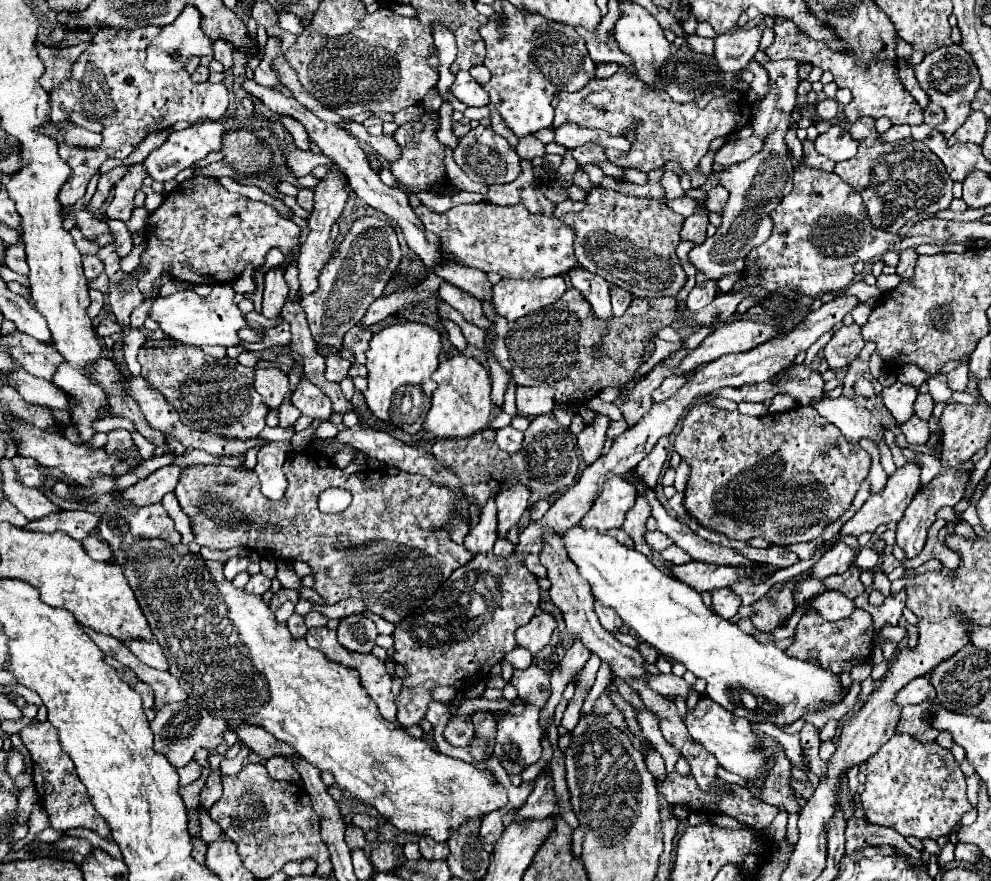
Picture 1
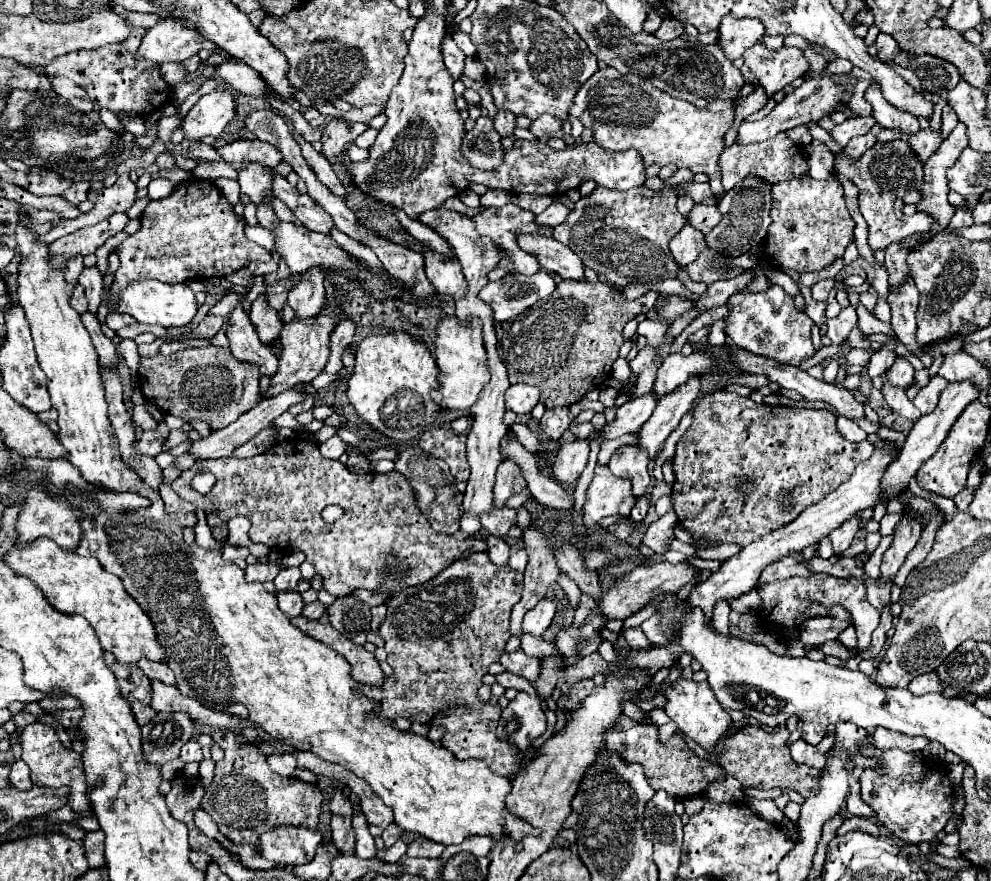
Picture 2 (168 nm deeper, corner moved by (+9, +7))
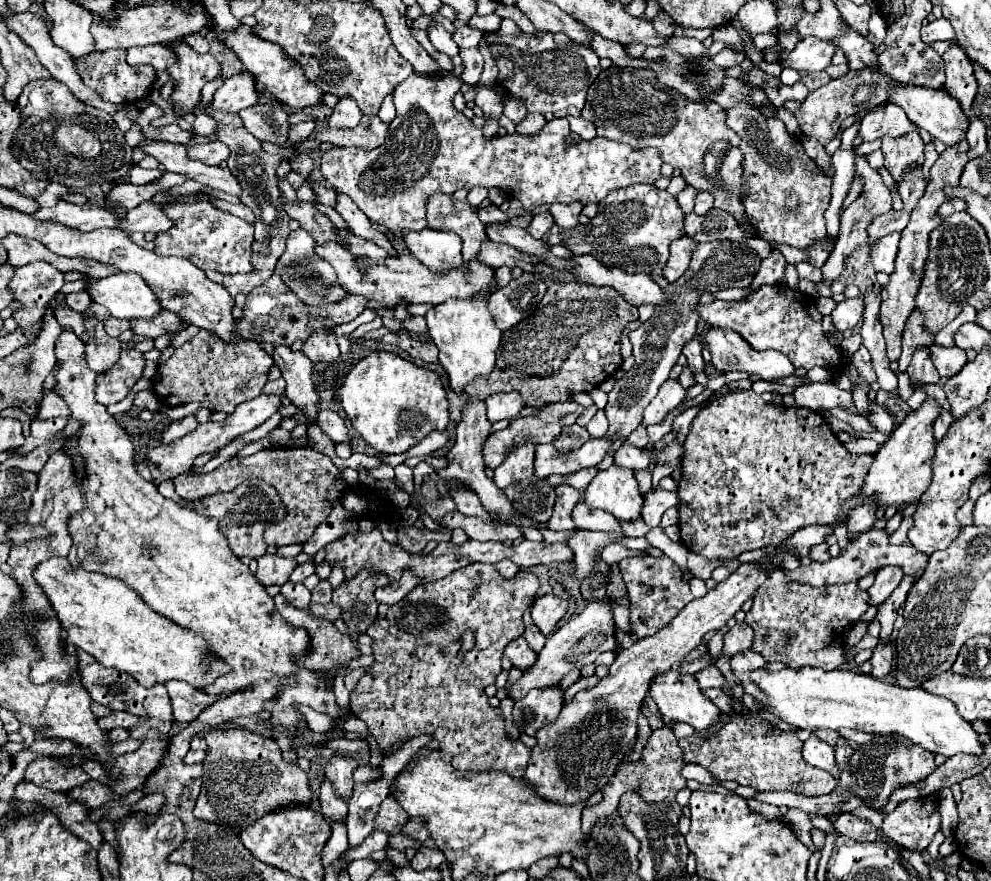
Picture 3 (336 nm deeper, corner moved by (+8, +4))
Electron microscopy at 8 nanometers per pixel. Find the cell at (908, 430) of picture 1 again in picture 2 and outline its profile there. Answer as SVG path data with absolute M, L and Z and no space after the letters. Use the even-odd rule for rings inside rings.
M886 373L882 375L882 379L884 379L882 395L884 395L888 407L890 407L894 413L898 413L900 417L904 417L904 419L908 419L908 421L914 423L914 421L920 417L920 411L918 411L918 409L912 405L912 401L906 397L904 389L890 389L890 387L886 385Z

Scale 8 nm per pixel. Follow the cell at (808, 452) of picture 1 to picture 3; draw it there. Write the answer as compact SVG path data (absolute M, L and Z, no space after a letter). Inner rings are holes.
M729 390L715 398L695 416L683 446L683 478L677 490L681 544L709 560L735 558L747 550L781 544L811 524L835 524L841 504L861 490L873 462L871 454L849 454L821 414L767 404L753 390Z

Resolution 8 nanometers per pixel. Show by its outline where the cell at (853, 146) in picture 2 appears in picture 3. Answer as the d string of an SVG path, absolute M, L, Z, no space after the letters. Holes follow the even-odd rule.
M857 156L857 174L865 178L865 188L863 188L861 196L859 196L851 206L847 206L847 208L841 212L841 232L839 232L839 238L837 238L837 242L835 242L833 252L831 252L829 258L827 258L827 264L821 268L821 270L823 270L823 278L829 280L829 282L833 282L833 280L839 278L839 274L843 272L845 258L847 258L857 246L861 246L861 244L867 242L867 226L871 224L871 220L873 220L875 216L879 216L879 214L891 210L891 192L889 192L889 188L883 184L879 172L869 166L869 162L867 162L865 156Z

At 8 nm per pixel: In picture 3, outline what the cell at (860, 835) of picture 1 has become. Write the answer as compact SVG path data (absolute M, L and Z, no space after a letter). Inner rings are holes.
M849 812L835 816L831 822L837 834L849 836L855 842L873 842L877 836L877 828L869 820L853 816Z

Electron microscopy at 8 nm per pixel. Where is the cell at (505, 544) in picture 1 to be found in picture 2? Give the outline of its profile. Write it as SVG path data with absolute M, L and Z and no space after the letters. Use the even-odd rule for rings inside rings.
M494 535L486 537L486 543L488 543L486 553L492 559L492 563L494 565L506 565L508 563L508 557L510 557L508 543L504 539L500 539L500 537L494 537Z

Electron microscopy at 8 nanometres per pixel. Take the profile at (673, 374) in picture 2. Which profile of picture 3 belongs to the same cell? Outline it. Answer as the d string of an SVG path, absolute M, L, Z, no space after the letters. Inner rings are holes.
M667 380L659 394L655 396L655 400L645 408L643 412L643 420L641 424L647 428L651 424L659 424L673 408L677 408L681 402L685 400L685 394L683 394L683 388L677 380Z

